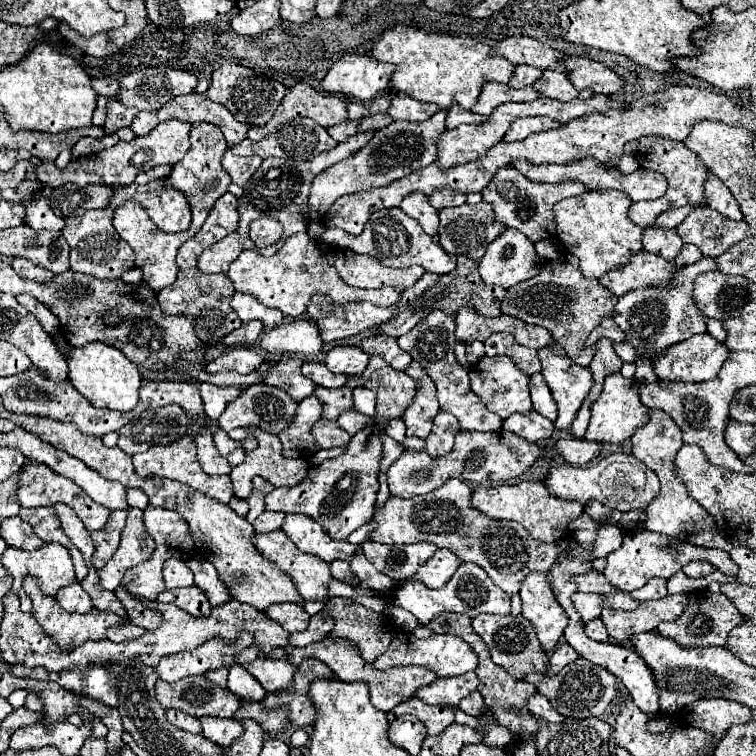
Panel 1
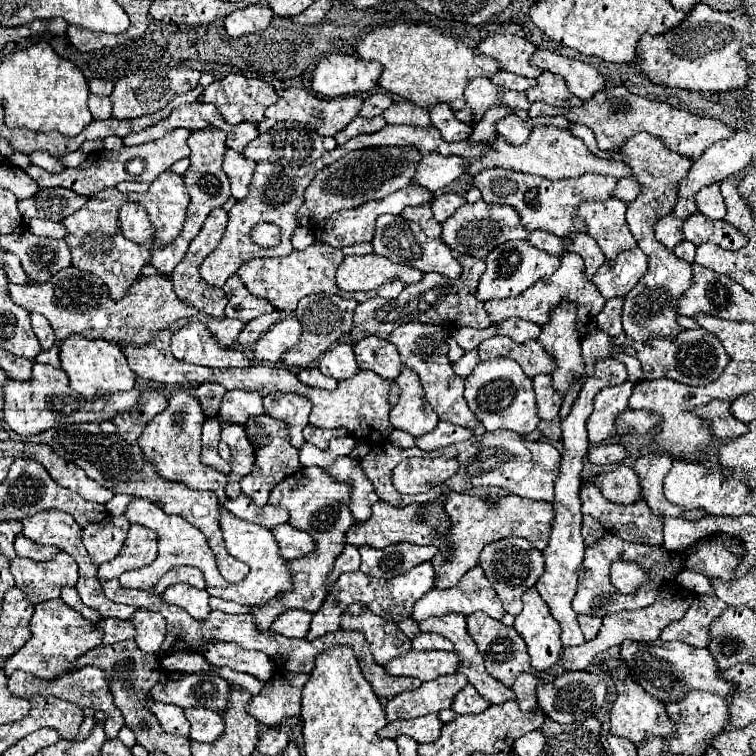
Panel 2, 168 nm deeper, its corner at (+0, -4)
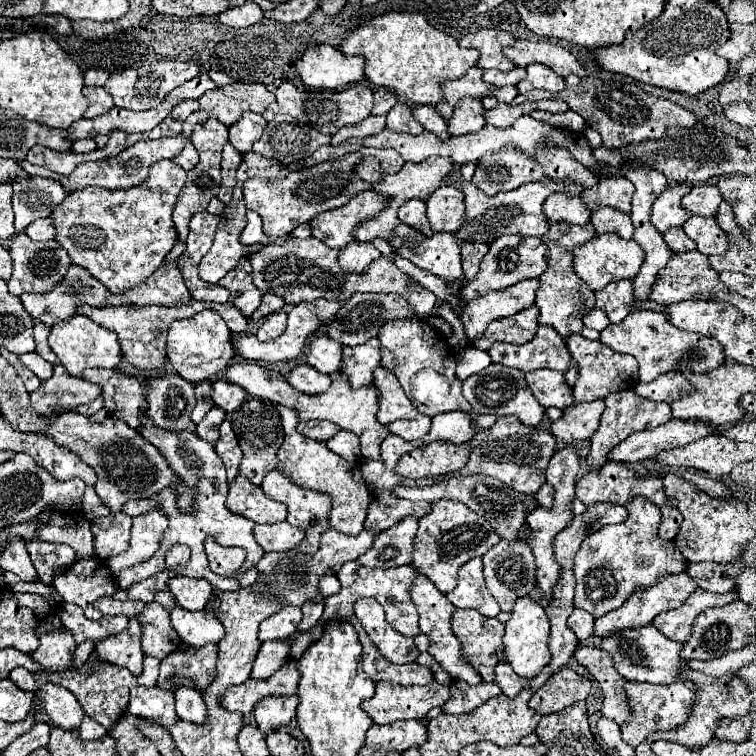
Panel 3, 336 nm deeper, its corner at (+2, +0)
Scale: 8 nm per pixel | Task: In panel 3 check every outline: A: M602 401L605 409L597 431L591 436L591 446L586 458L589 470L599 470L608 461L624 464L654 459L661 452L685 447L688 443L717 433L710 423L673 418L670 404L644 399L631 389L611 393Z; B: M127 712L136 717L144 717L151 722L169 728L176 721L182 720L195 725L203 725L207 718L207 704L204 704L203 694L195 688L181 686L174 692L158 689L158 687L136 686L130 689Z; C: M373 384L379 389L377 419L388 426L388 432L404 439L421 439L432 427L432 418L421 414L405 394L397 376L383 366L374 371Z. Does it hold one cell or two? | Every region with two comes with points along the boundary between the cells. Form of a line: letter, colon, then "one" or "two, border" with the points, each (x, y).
A: two, border (672, 418), (654, 428), (631, 432), (607, 454), (608, 460)
B: two, border (174, 692), (175, 712), (180, 719)
C: two, border (419, 412), (414, 418), (394, 420), (387, 425)

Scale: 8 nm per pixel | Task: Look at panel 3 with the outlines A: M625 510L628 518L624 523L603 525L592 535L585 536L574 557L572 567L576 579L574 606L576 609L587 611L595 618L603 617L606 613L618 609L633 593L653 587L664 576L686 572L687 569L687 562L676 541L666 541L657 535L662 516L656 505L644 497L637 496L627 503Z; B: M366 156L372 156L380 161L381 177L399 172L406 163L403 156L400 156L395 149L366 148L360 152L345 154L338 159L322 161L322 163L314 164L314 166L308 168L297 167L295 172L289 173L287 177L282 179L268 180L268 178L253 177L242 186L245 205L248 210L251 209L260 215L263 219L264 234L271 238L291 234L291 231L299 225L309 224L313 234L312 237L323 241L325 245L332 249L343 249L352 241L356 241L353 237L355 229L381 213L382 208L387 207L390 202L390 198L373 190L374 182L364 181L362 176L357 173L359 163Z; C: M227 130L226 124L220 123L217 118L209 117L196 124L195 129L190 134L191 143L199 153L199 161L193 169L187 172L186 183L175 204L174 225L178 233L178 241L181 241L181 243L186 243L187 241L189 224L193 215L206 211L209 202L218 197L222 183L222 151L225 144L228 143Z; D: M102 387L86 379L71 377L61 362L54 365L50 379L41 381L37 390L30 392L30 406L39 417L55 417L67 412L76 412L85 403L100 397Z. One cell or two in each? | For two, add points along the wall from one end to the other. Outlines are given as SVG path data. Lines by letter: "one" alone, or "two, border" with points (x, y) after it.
A: one
B: two, border (372, 189), (357, 192), (341, 206), (320, 212), (309, 223)
C: one
D: one

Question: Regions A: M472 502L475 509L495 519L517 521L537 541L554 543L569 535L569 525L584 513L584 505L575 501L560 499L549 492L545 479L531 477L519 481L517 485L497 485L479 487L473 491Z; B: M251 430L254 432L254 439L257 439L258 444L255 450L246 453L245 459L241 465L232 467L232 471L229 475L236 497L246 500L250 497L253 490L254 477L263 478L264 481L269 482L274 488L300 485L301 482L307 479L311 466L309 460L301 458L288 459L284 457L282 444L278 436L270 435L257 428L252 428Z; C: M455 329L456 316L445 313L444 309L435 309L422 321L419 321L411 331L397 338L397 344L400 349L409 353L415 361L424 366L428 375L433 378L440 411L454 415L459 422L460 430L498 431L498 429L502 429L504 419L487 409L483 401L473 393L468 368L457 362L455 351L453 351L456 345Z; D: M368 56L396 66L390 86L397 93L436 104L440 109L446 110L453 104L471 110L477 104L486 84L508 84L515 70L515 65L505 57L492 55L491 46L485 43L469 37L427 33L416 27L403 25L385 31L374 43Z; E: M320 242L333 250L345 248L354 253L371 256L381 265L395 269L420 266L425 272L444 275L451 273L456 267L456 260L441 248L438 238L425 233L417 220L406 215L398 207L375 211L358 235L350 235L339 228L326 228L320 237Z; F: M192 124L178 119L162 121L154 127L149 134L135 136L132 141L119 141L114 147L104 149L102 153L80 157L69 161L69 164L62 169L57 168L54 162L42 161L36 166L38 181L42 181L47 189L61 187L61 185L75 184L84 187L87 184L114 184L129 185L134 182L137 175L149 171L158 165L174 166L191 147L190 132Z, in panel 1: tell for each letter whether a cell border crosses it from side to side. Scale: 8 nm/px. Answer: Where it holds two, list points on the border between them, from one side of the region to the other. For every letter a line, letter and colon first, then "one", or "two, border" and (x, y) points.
A: one
B: one
C: one
D: one
E: one
F: one

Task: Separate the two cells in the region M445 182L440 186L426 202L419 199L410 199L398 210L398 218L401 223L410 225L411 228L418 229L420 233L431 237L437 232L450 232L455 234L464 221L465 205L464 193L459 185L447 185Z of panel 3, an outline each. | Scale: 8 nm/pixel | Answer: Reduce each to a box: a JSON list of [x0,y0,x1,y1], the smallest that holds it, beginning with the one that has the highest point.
[[426,182,464,234],[398,199,434,237]]

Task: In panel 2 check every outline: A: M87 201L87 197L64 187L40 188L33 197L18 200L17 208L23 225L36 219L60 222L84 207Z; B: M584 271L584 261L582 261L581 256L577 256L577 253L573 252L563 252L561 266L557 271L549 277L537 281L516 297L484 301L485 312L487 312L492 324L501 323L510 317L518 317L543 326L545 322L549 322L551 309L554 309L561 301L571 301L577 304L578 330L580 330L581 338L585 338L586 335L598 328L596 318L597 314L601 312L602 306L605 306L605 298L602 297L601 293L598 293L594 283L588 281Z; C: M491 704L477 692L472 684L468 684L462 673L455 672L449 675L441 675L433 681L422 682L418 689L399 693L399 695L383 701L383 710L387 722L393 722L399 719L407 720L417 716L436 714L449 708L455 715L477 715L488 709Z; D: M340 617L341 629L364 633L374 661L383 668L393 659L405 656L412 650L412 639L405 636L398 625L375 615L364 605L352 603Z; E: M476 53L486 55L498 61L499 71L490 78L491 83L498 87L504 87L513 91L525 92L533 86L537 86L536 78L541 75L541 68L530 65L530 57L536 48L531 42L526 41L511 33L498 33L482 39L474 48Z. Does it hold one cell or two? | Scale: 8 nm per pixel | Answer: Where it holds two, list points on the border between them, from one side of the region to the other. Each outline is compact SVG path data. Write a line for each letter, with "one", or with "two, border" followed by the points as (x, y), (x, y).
A: one
B: one
C: two, border (468, 684), (452, 698), (450, 707)
D: one
E: two, border (500, 70), (518, 74), (535, 78)

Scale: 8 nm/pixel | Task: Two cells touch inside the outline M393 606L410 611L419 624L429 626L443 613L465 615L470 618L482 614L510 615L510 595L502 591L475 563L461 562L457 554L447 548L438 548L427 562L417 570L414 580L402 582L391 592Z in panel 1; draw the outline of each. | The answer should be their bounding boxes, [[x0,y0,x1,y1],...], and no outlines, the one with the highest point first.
[[414,548,461,589],[390,562,510,626]]

